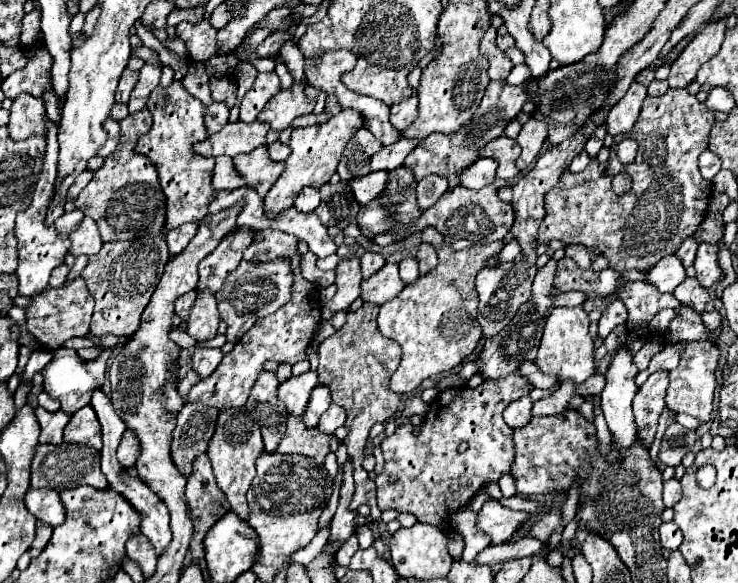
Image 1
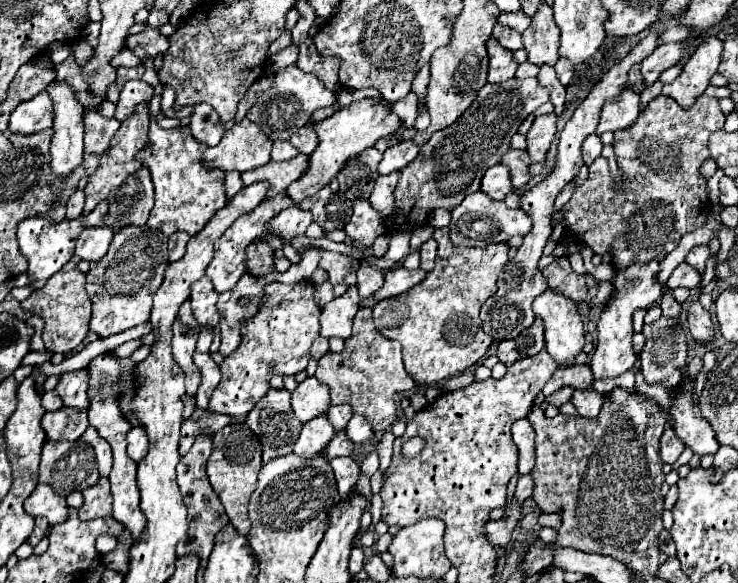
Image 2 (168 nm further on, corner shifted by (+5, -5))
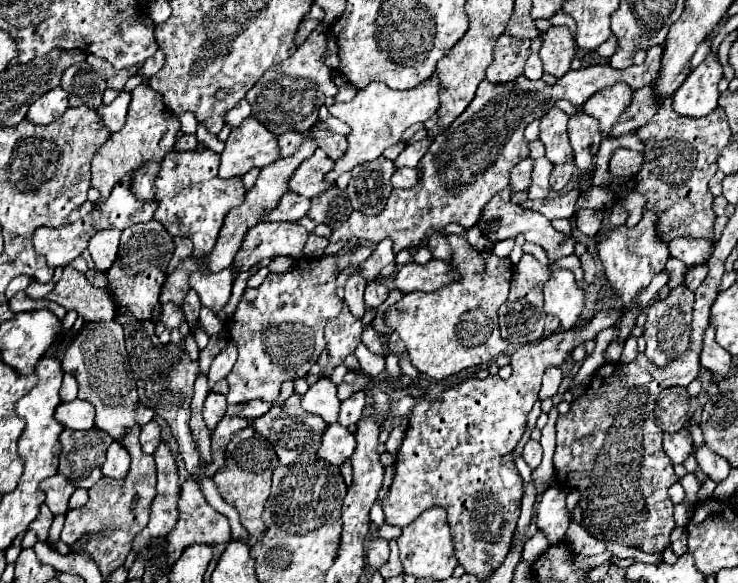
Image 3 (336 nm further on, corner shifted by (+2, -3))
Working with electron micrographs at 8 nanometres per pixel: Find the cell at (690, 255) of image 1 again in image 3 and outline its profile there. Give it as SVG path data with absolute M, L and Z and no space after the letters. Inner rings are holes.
M707 265L691 267L691 269L687 271L687 275L685 275L685 285L687 285L691 291L695 291L695 289L703 283L705 277L707 277Z

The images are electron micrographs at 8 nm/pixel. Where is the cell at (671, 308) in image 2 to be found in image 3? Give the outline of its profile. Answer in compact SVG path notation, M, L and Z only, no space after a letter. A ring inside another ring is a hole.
M669 257L669 261L667 261L665 269L669 269L669 275L671 275L671 279L669 279L669 289L675 289L677 285L681 285L681 283L683 283L685 269L687 269L687 265L685 265L685 263L681 263L681 261L677 261L677 259Z

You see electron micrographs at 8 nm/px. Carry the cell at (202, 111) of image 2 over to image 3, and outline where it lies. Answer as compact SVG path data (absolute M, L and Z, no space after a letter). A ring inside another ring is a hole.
M181 135L179 139L177 139L177 143L175 143L175 149L177 151L193 151L195 147L197 147L197 137L195 135Z

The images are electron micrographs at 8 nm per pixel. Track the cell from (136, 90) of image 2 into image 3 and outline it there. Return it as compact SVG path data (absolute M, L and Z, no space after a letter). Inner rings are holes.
M121 91L119 97L111 105L101 105L97 109L97 113L101 115L101 121L113 133L125 125L125 117L127 117L127 109L129 109L129 97L131 97L131 91Z

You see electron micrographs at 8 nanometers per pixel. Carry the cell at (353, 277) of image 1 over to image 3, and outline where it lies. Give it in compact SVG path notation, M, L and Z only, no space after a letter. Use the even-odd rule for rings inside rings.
M345 305L341 313L335 319L329 319L325 325L325 341L327 349L331 353L331 361L325 367L325 375L331 375L331 371L343 363L347 355L355 351L355 347L361 343L361 331L363 331L363 321L353 317L349 307Z

